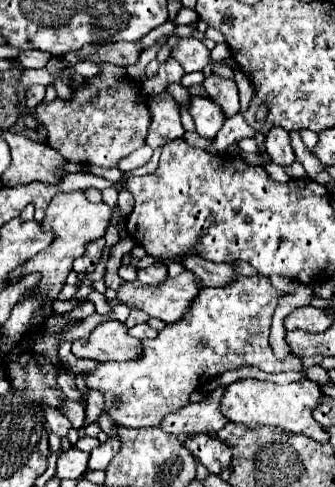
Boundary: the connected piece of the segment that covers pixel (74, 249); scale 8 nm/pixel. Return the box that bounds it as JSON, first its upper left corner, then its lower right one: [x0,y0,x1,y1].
[17,190,113,300]

